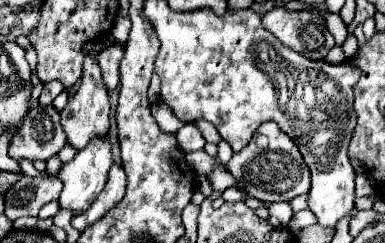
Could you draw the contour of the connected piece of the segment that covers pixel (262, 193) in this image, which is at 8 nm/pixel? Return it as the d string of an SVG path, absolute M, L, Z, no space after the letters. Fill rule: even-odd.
M264 122L252 136L246 148L236 152L228 164L228 172L236 178L236 188L264 202L284 202L310 190L310 170L302 160L296 144L286 136L276 122Z

